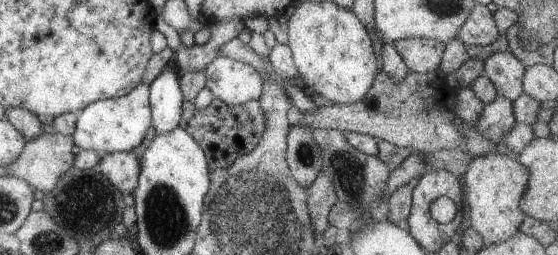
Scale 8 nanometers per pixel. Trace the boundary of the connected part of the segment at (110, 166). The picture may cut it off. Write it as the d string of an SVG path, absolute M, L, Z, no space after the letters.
M132 151L105 155L98 162L99 172L123 194L133 194L138 185L140 161Z

